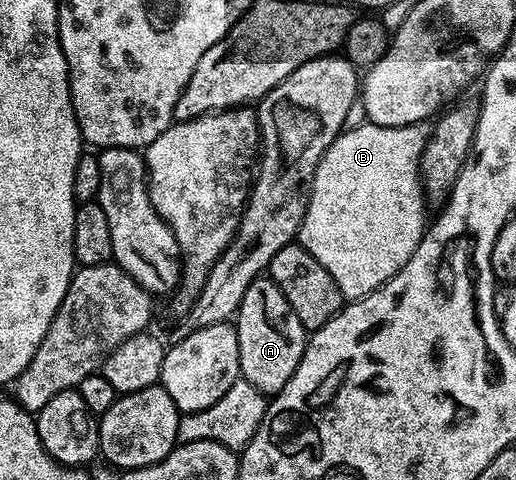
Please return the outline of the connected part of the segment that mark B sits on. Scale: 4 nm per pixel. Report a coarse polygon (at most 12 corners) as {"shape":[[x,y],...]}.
{"shape":[[426,125],[344,129],[297,235],[344,299],[429,222]]}

